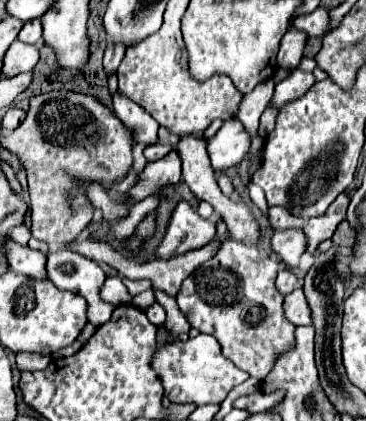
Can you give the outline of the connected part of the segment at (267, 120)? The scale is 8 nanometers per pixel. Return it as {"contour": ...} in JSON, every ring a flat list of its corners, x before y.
{"contour":[[266,108,264,110,264,114,262,114,262,118,260,118,260,136,262,138,266,138,266,134,274,128,274,118,278,116,278,112,274,112,274,110,270,110,270,108]]}

